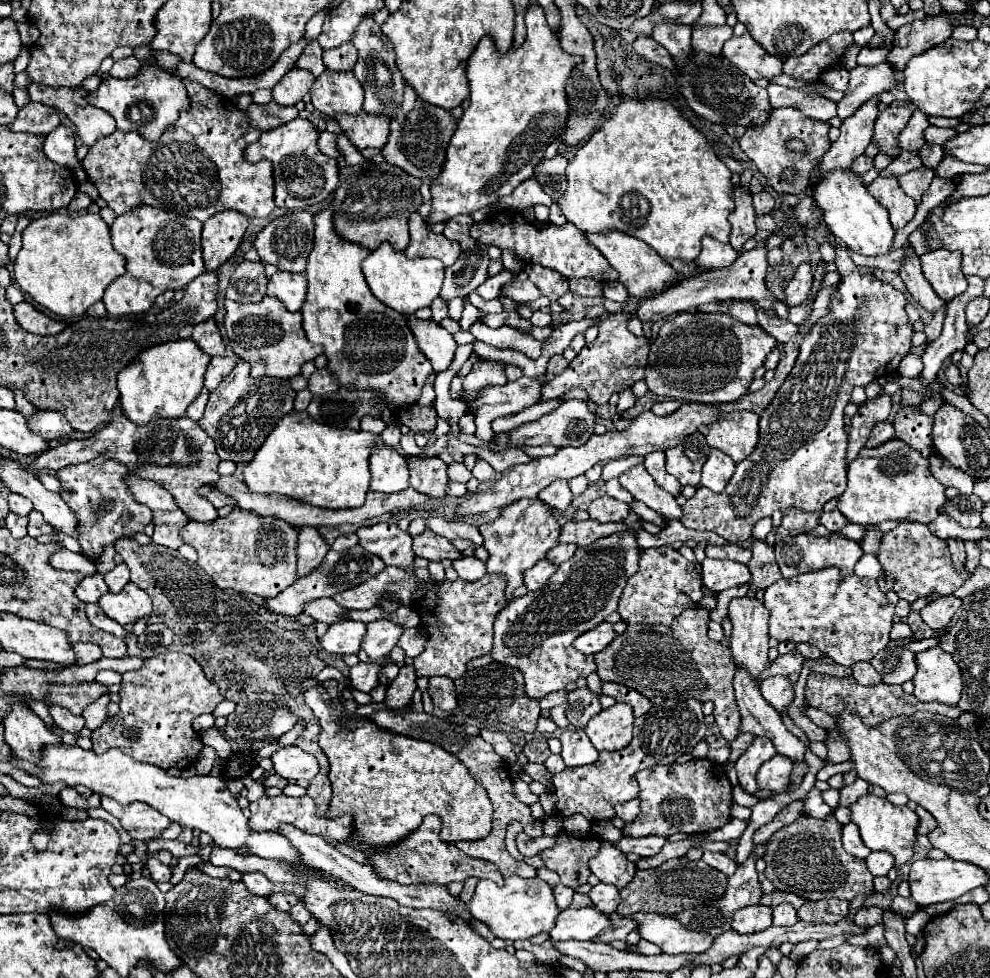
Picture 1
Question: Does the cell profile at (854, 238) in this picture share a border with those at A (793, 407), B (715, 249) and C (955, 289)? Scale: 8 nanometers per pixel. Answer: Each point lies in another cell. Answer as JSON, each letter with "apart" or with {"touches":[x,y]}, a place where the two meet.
{"A":{"touches":[843,244]},"B":"apart","C":"apart"}

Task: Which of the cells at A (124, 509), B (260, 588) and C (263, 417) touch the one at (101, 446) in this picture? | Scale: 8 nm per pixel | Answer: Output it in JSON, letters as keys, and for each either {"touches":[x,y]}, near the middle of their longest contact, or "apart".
{"A":{"touches":[96,458]},"B":{"touches":[204,521]},"C":{"touches":[211,438]}}

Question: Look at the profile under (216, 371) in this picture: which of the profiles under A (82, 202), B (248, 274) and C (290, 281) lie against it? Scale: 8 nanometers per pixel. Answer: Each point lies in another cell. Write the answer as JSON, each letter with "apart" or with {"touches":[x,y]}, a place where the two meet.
{"A":"apart","B":"apart","C":"apart"}

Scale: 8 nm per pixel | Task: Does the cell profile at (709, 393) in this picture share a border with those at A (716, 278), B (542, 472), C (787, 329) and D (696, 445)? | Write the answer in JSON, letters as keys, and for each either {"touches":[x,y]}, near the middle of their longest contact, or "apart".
{"A":{"touches":[680,312]},"B":{"touches":[701,402]},"C":{"touches":[768,333]},"D":"apart"}

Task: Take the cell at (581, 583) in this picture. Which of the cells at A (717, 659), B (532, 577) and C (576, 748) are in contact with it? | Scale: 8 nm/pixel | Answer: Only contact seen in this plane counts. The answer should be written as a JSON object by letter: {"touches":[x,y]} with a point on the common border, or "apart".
{"A":{"touches":[595,663]},"B":{"touches":[545,583]},"C":"apart"}

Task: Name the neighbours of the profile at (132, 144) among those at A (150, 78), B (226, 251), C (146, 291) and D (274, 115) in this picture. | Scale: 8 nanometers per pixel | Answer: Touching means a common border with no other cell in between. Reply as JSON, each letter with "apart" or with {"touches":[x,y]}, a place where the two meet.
{"A":{"touches":[168,126]},"B":{"touches":[227,210]},"C":{"touches":[162,210]},"D":{"touches":[251,123]}}

